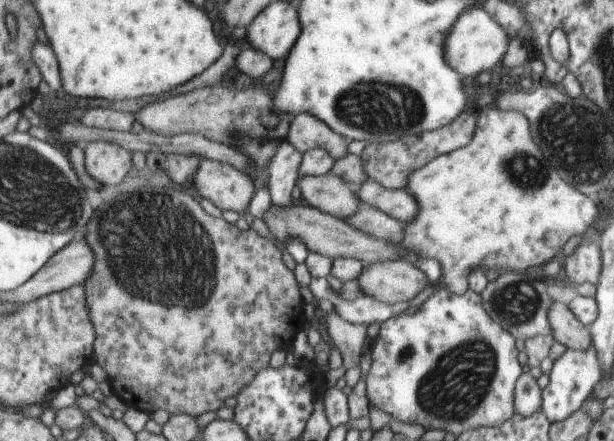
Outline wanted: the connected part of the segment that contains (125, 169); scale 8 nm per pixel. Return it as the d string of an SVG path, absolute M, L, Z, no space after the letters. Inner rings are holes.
M88 142L84 148L85 170L103 186L119 185L128 179L132 154L111 142Z

